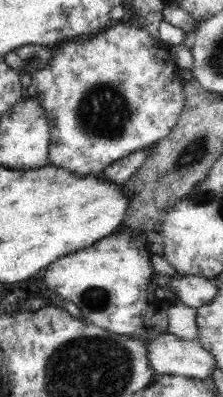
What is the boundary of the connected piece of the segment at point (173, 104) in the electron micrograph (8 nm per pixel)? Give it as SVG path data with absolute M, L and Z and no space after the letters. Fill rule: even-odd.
M125 21L111 23L108 28L95 32L87 38L66 39L57 46L54 46L53 58L49 59L44 67L33 72L33 82L26 88L28 94L33 98L39 99L41 106L44 106L45 114L49 117L50 143L48 150L48 164L56 167L66 167L77 175L84 175L86 172L96 172L100 174L110 164L116 160L131 154L132 152L146 149L155 142L165 138L177 124L177 118L180 117L181 110L184 109L185 92L183 92L183 82L177 78L177 64L173 62L170 48L163 42L155 48L155 40L151 38L151 33L144 27L135 27Z

